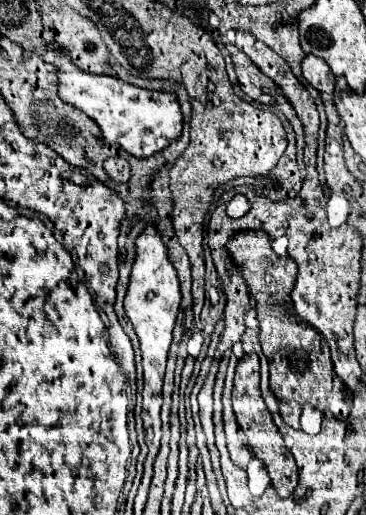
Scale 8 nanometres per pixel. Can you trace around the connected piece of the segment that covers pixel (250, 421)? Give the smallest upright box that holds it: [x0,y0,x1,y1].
[233,352,297,498]

